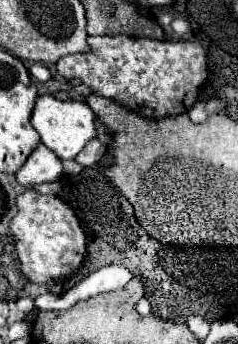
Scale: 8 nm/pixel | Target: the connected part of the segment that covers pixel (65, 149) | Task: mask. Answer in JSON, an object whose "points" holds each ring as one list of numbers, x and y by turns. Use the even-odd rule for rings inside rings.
{"points":[[40,95,32,111,32,127,38,131,42,143,52,149,60,159,74,159,84,149,84,145,98,135,94,121,96,115,84,101,60,101,54,95]]}

